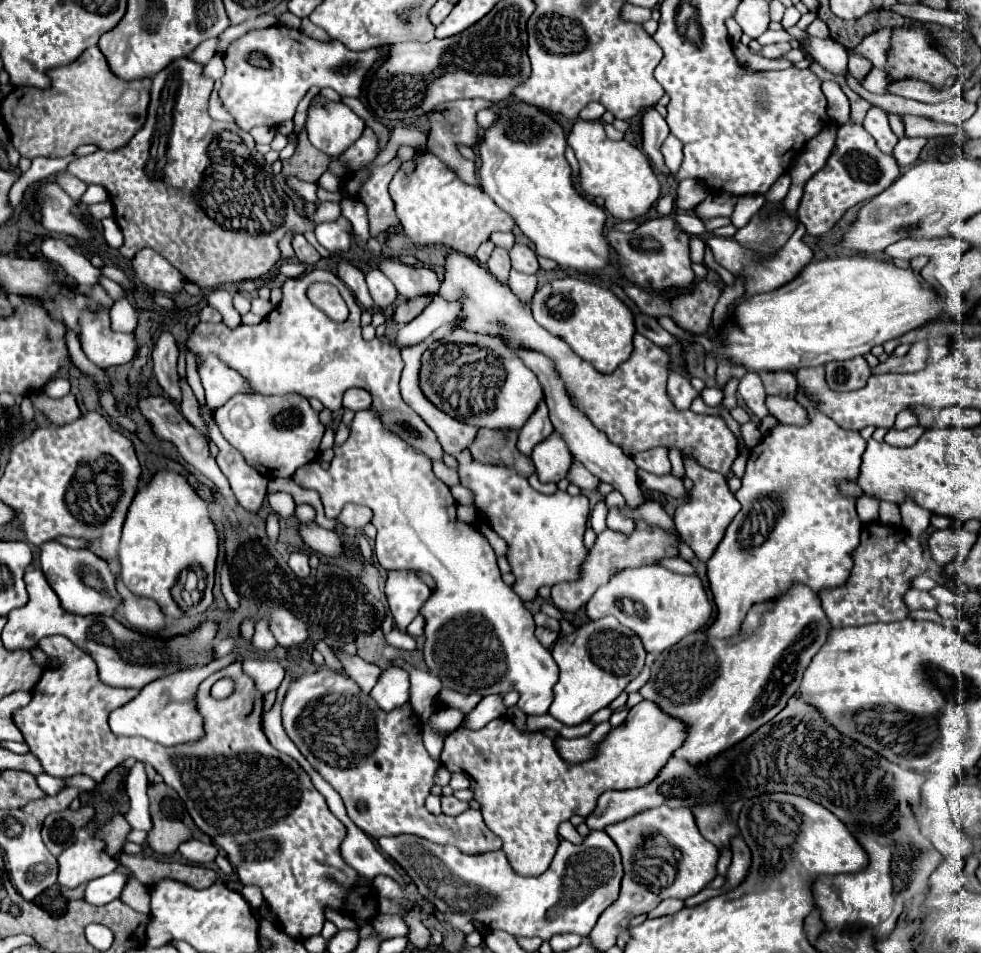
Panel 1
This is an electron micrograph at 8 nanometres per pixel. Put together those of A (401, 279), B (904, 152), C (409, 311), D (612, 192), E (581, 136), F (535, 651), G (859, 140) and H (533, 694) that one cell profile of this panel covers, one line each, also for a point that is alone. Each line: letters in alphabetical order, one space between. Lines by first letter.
A
B
C
D E
F H
G

